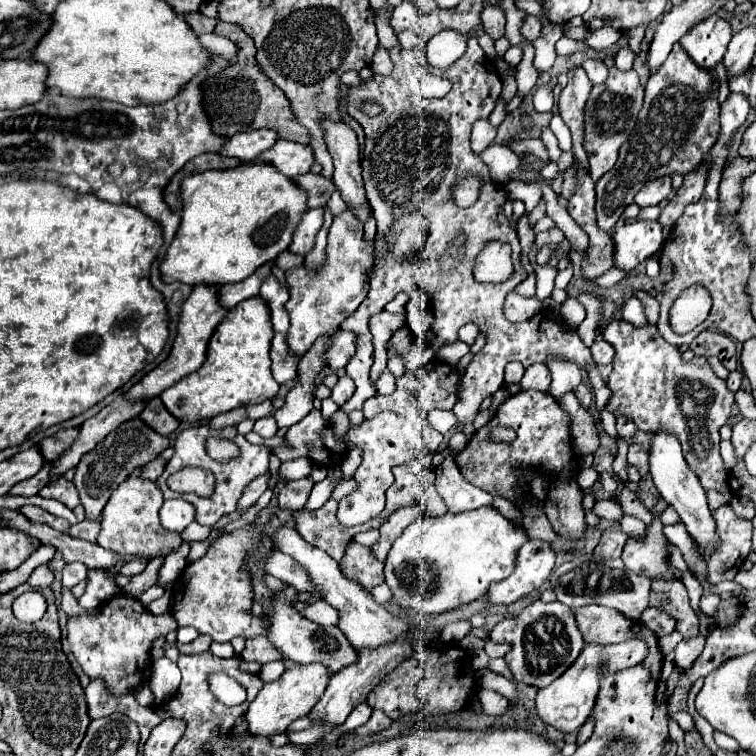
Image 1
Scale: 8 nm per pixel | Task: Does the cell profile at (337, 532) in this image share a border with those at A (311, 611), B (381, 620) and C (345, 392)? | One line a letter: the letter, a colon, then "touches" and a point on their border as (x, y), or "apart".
A: apart
B: touches (315, 546)
C: apart

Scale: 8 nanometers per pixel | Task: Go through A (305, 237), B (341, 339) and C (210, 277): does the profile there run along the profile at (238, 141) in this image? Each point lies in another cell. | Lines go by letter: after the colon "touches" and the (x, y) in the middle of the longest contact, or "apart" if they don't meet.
A: apart
B: apart
C: touches (247, 161)

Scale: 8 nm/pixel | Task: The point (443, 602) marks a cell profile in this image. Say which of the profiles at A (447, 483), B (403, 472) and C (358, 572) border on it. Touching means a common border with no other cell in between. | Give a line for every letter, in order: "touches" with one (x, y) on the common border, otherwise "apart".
A: touches (469, 510)
B: touches (435, 515)
C: touches (383, 571)

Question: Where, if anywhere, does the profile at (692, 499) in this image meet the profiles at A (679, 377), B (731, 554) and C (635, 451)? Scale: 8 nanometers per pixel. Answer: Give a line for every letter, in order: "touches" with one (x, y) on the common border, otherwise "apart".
A: touches (684, 457)
B: touches (718, 533)
C: touches (648, 462)

